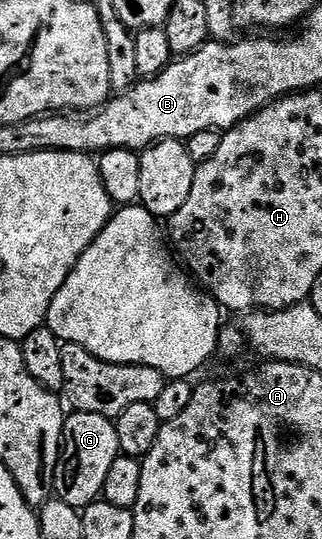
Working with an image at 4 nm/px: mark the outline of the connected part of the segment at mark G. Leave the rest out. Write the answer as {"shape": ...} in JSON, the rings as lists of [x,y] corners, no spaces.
{"shape":[[[74,411],[67,414],[66,424],[62,426],[62,450],[58,452],[53,494],[79,509],[99,502],[104,480],[119,454],[114,420],[106,419],[100,413]]]}

